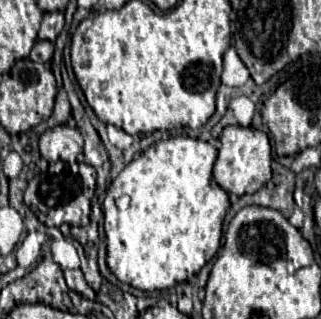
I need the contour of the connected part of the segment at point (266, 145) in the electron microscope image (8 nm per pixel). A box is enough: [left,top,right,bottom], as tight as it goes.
[214,126,272,196]

